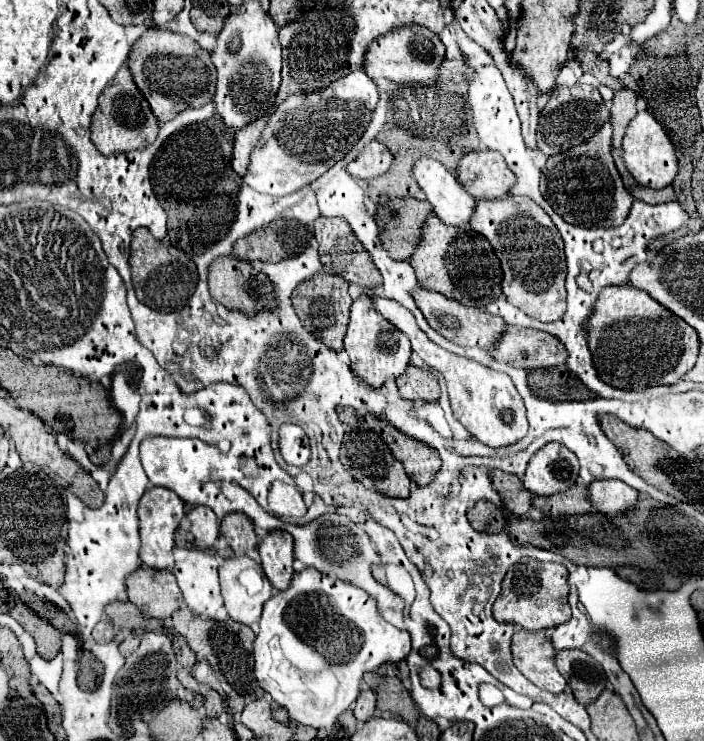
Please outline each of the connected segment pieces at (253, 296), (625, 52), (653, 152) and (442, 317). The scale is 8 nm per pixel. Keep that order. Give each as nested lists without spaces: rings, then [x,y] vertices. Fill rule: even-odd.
[[[217,257],[209,265],[207,283],[209,283],[211,297],[229,309],[241,309],[243,313],[253,315],[259,309],[273,305],[271,283],[265,279],[265,275],[261,271],[255,271],[247,261],[241,261],[235,257]]]
[[[625,47],[619,53],[613,53],[607,61],[609,61],[609,73],[617,79],[623,79],[623,75],[629,71],[629,67],[635,63],[637,53],[641,49],[639,47]]]
[[[639,111],[635,119],[629,123],[625,137],[623,137],[623,161],[627,171],[633,175],[633,179],[649,189],[663,189],[669,187],[671,181],[677,175],[677,157],[675,147],[669,141],[663,127],[649,115],[647,111]]]
[[[417,287],[411,291],[417,307],[421,309],[423,317],[427,319],[427,323],[439,333],[443,335],[447,341],[459,345],[459,347],[479,347],[479,349],[489,349],[503,333],[503,319],[489,315],[477,307],[467,307],[461,305],[455,299],[447,299],[445,295],[437,293],[437,291],[429,291],[423,287]]]

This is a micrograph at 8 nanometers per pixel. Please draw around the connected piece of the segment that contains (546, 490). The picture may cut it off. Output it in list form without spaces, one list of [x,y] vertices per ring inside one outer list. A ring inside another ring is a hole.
[[[547,443],[529,461],[523,485],[533,495],[555,495],[575,485],[579,461],[561,443]]]

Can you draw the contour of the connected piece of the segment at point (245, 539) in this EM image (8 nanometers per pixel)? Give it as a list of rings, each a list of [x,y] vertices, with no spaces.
[[[229,513],[221,519],[221,535],[235,555],[247,555],[257,547],[253,523],[243,513]]]

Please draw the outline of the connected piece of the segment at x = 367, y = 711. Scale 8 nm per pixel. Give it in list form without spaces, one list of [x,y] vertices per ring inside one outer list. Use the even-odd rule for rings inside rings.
[[[363,689],[357,703],[355,703],[353,713],[355,713],[355,717],[359,721],[365,723],[365,721],[369,721],[373,717],[373,711],[375,711],[375,693],[371,689]]]

